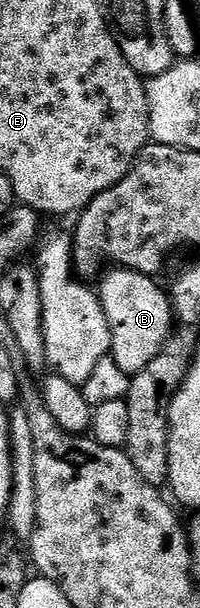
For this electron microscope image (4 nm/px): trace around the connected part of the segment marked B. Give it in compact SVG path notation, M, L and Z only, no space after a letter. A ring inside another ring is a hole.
M125 268L113 269L101 275L102 287L97 287L96 293L102 300L112 332L109 357L114 358L126 374L133 376L148 368L166 347L176 326L176 315L169 293L163 287L161 290L151 275Z

